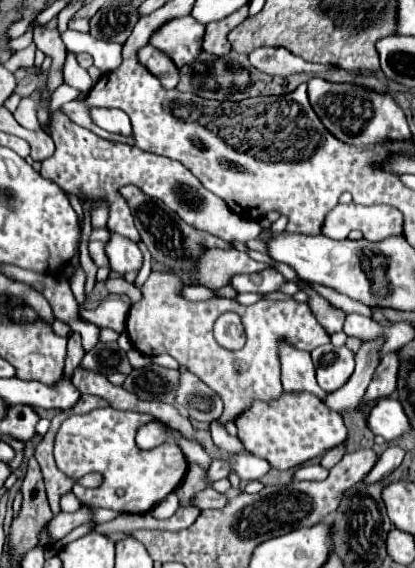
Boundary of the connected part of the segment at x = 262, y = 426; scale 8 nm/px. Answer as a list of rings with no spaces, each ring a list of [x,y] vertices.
[[[282,392],[280,398],[270,402],[254,400],[246,412],[236,416],[234,424],[244,448],[254,456],[268,460],[276,470],[296,468],[312,458],[318,458],[328,450],[340,446],[348,436],[342,416],[330,410],[314,394],[306,392]]]

